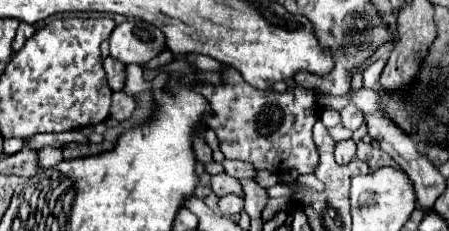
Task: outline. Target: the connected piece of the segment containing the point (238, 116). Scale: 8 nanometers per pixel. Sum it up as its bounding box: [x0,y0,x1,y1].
[192,66,320,172]

